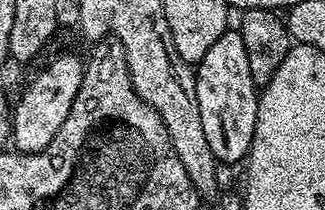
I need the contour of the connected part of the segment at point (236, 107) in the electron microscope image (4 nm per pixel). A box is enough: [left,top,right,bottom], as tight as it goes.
[195,31,259,166]

